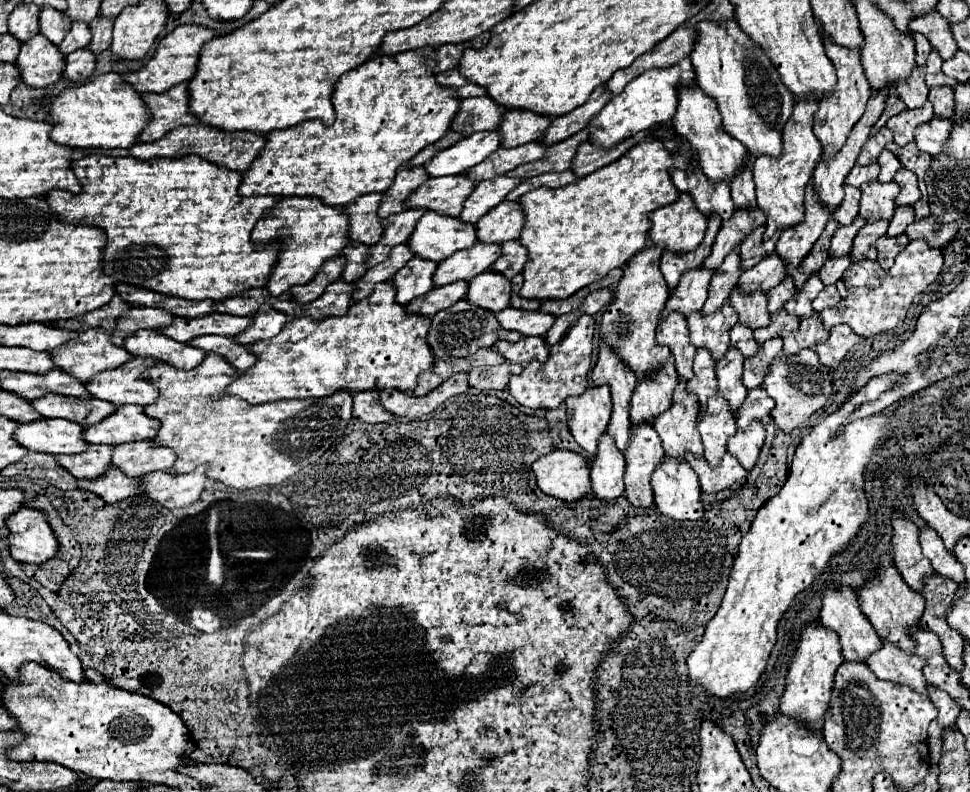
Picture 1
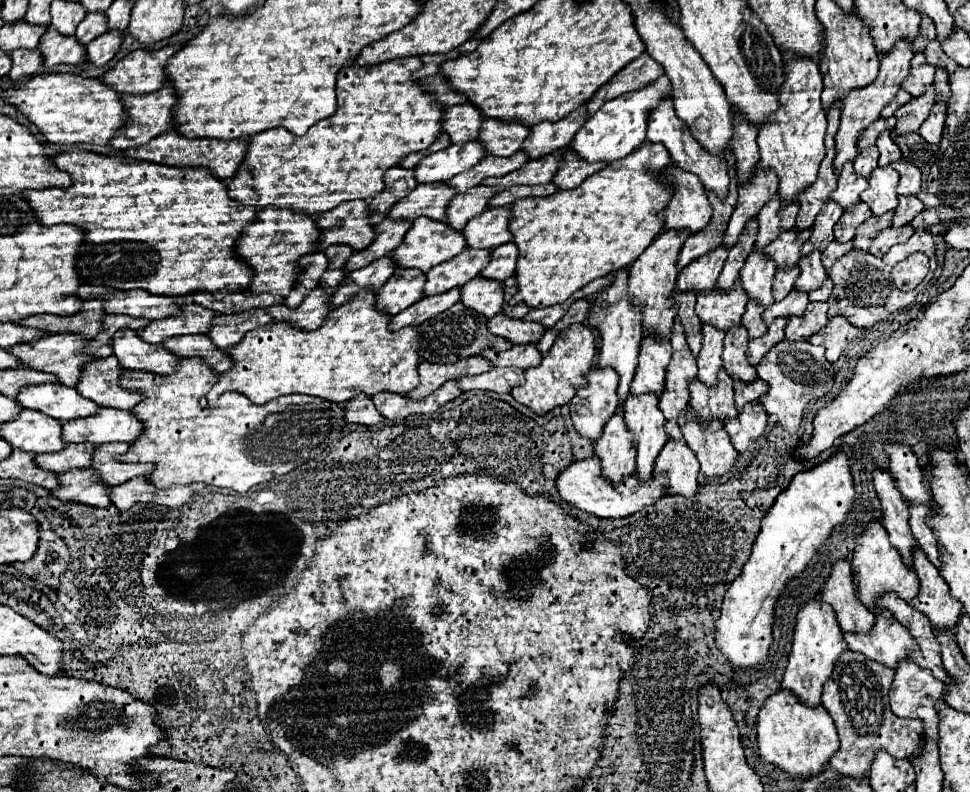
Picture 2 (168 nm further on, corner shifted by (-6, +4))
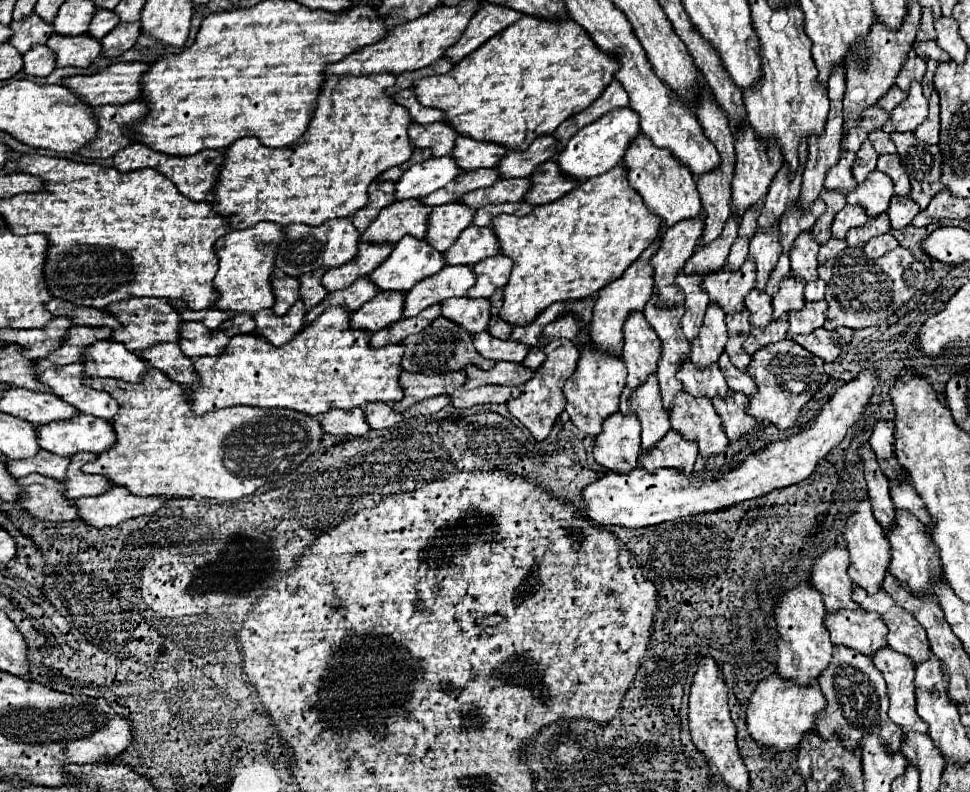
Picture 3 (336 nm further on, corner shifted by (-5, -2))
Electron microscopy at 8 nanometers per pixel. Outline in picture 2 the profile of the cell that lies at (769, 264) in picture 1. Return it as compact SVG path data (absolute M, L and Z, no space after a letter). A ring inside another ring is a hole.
M791 231L781 233L773 243L765 247L765 255L775 261L777 269L793 267L801 259L801 247L803 247L803 235Z

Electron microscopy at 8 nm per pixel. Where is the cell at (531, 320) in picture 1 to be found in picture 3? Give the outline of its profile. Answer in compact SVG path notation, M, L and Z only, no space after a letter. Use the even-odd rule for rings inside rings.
M482 331L478 335L474 335L474 347L476 351L490 361L510 361L510 363L522 363L526 353L530 351L530 347L516 343L516 341L508 341L508 339L496 339L492 337L488 331Z

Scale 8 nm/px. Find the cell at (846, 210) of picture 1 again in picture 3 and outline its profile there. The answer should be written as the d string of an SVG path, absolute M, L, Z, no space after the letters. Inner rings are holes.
M844 151L838 159L838 163L834 167L830 167L830 171L826 173L826 189L838 189L844 193L854 191L856 181L852 177L852 163L854 163L856 153L852 151Z

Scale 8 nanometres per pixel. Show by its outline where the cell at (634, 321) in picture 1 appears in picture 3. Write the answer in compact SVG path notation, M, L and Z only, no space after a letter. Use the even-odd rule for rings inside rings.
M698 215L694 219L678 221L664 233L662 245L652 257L654 287L658 291L660 305L664 305L664 299L668 307L682 303L682 291L678 291L676 287L676 275L694 253L698 239L702 237L702 227L704 215Z

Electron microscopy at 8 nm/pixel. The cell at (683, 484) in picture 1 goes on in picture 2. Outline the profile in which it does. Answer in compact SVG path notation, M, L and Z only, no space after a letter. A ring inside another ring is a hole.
M683 439L665 443L655 461L653 475L665 475L669 479L669 487L665 489L669 495L681 495L685 499L695 499L699 495L699 461Z

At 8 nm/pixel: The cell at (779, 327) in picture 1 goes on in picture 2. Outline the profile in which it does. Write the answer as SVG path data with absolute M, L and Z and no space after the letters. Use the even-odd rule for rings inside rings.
M793 289L783 301L777 301L763 311L763 321L767 325L771 325L777 317L801 317L803 311L807 309L807 305L809 305L807 293Z

